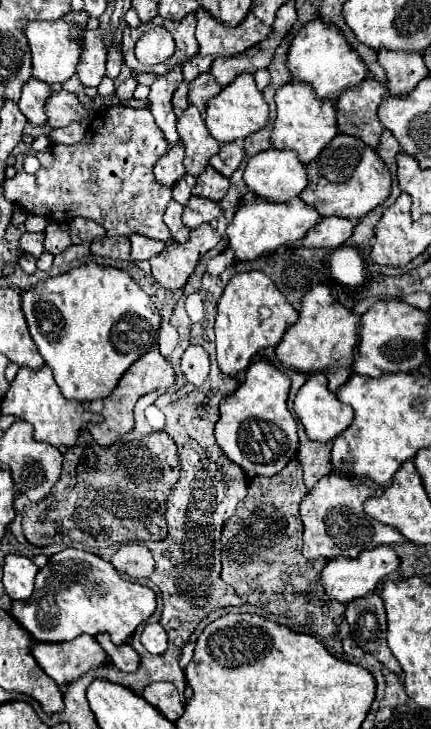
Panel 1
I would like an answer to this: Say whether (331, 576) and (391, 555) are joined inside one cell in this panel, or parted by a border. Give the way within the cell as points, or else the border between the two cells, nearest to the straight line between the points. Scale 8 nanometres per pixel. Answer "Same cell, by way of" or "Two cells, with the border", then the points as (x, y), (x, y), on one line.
Same cell, by way of (355, 570), (367, 557)

